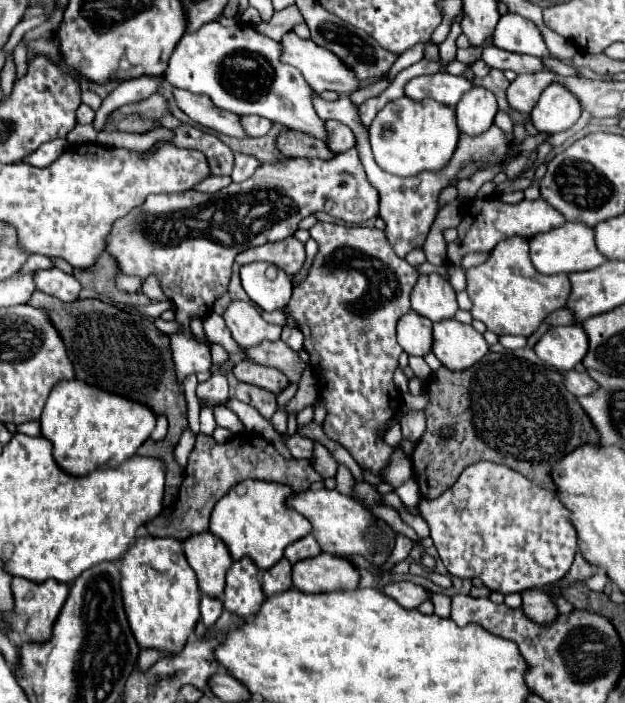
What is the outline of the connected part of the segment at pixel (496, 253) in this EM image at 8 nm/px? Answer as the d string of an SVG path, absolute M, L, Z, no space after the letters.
M512 237L510 241L500 241L486 263L478 265L478 267L470 267L466 269L466 277L468 277L468 297L472 299L472 317L482 321L488 331L496 333L496 335L522 335L522 337L530 337L534 333L534 329L538 329L538 325L556 309L562 309L566 305L566 299L570 295L570 283L568 283L568 275L542 275L534 269L530 255L528 255L528 239L522 237Z

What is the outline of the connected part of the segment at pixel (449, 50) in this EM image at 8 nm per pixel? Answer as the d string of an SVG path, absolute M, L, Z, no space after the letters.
M458 17L458 19L454 21L454 25L452 25L448 37L446 37L446 41L442 43L442 49L440 49L442 63L448 63L448 61L452 61L452 59L456 57L456 51L458 51L458 47L456 47L456 37L458 37L460 33L462 33L462 29L460 29L460 17Z

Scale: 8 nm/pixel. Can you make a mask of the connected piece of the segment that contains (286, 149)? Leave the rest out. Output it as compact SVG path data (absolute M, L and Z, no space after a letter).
M286 131L278 137L278 149L288 157L310 157L310 159L332 159L334 153L326 147L324 141L306 137L306 133Z

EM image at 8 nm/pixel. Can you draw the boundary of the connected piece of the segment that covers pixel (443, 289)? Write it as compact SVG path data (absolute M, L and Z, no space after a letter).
M420 275L412 289L412 311L430 319L432 323L452 319L458 311L456 291L440 275Z

